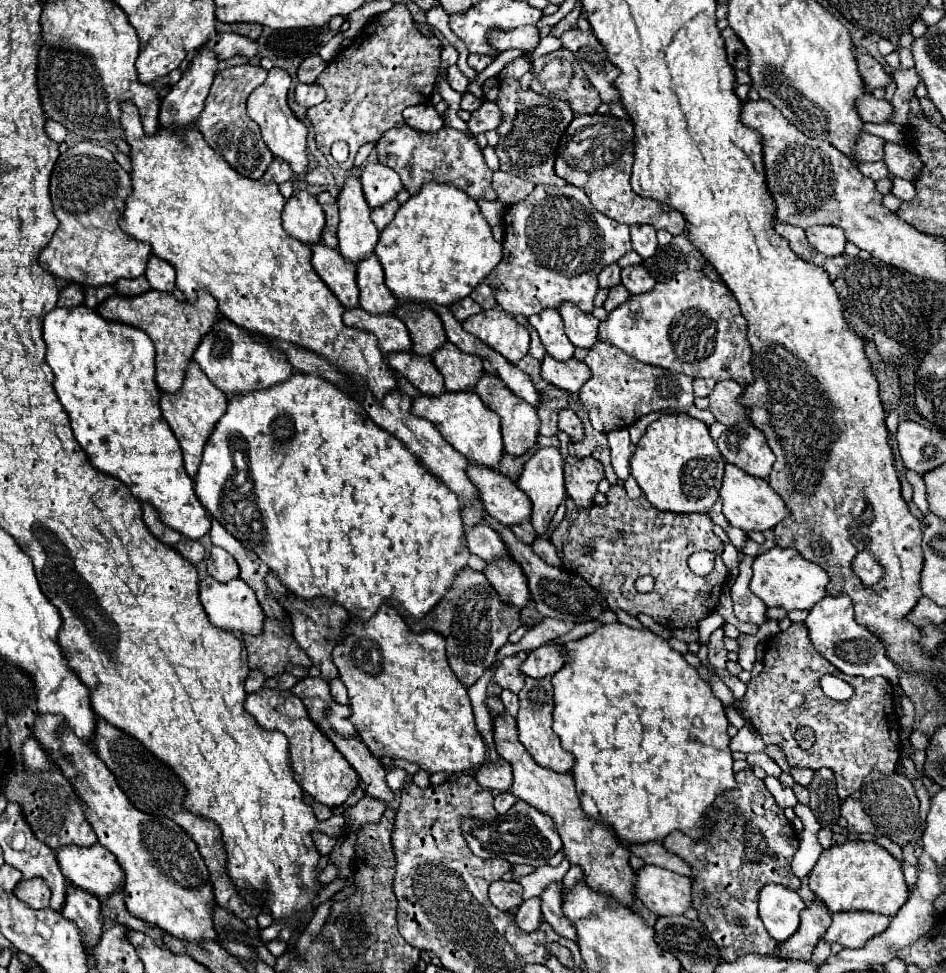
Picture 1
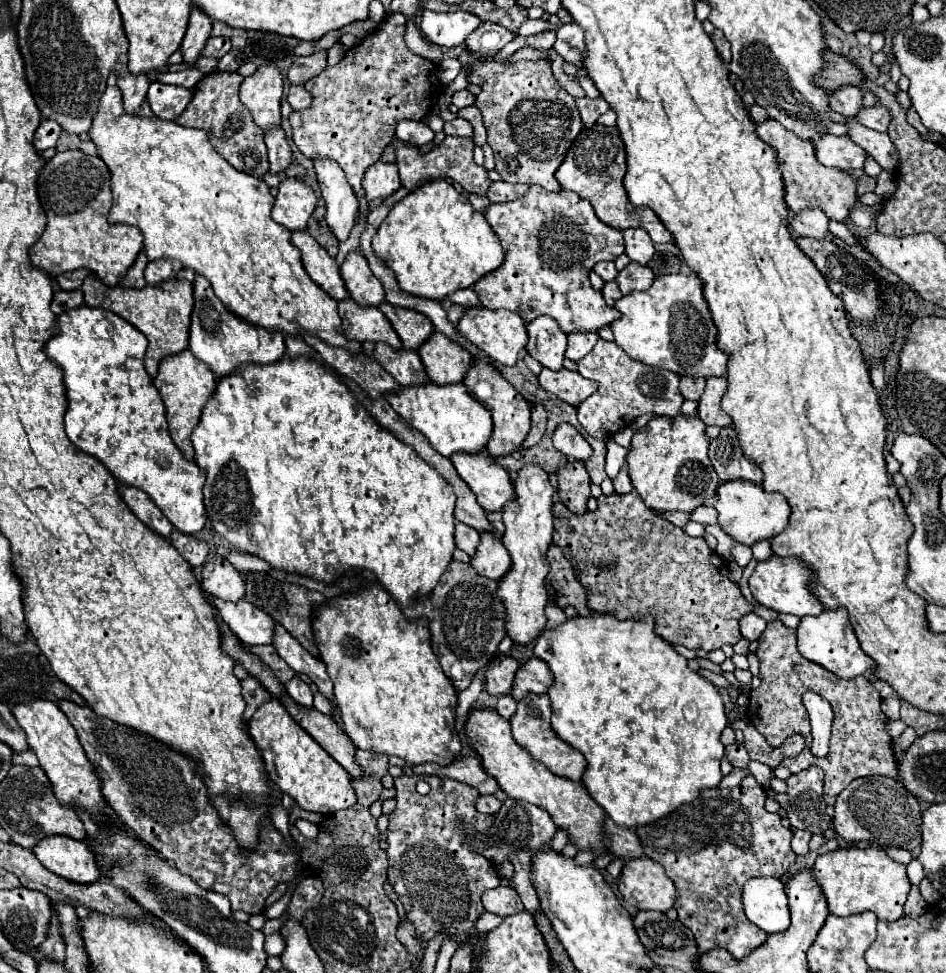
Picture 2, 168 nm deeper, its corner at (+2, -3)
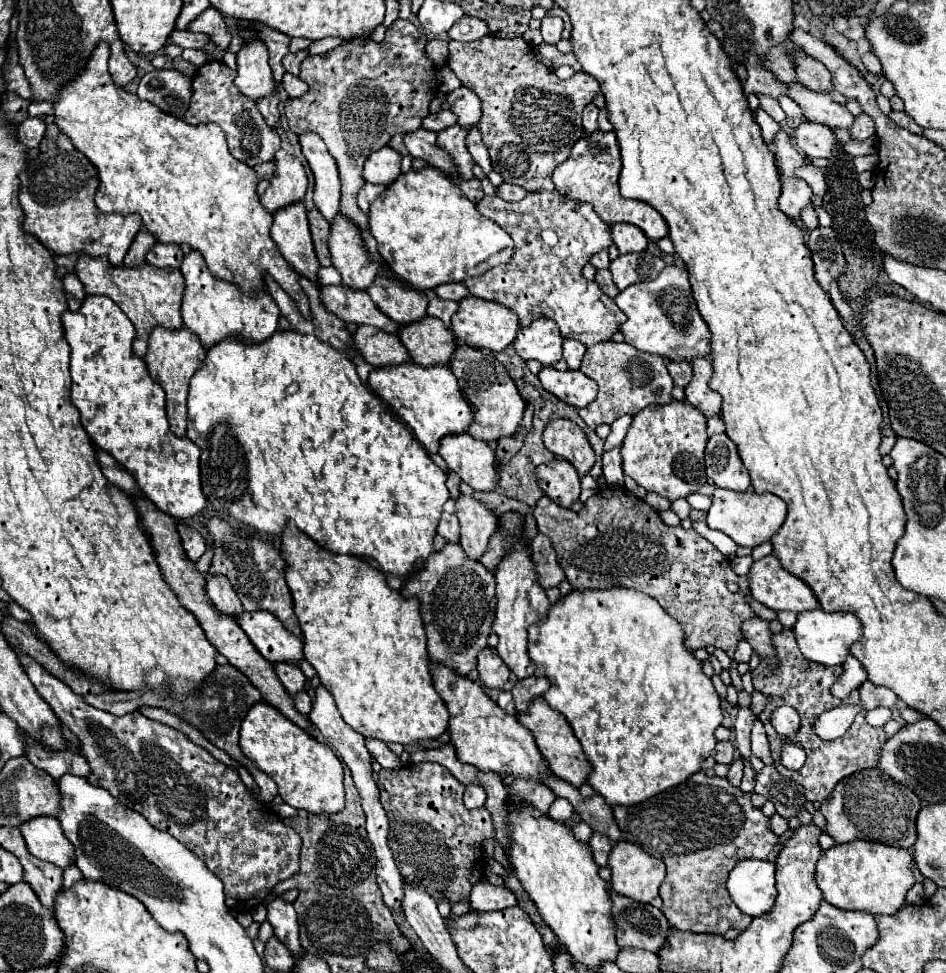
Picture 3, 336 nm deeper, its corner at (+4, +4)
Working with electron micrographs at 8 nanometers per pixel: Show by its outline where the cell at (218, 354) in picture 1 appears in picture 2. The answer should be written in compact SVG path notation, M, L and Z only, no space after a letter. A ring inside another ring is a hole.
M195 275L193 281L193 299L195 309L191 313L191 327L189 327L189 349L197 359L209 365L209 369L217 375L229 375L233 373L241 363L275 363L285 355L285 343L283 335L279 331L269 331L257 325L251 325L243 319L237 319L227 307L221 303L221 299L213 293L211 283Z

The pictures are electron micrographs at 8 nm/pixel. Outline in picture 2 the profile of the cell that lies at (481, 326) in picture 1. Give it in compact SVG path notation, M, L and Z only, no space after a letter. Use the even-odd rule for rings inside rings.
M469 307L459 325L457 325L457 331L469 341L473 343L475 347L479 347L487 357L491 357L493 361L497 363L503 363L503 365L513 365L517 363L517 355L521 349L525 349L527 345L527 329L525 329L525 323L523 319L513 313L513 311L491 311L491 309L485 309L485 307Z

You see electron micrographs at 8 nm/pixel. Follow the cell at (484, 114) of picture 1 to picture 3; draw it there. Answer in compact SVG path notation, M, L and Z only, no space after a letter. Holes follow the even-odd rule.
M441 110L437 114L429 114L427 120L423 120L423 126L433 132L439 132L439 130L443 130L447 126L455 126L455 124L457 124L457 118L451 110Z

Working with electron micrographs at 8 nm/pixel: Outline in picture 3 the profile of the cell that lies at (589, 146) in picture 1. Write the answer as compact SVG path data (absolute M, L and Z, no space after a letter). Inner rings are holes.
M597 130L591 134L583 134L575 142L569 158L555 168L553 184L563 196L589 202L597 212L597 216L609 226L617 222L629 222L639 226L645 232L645 236L651 240L665 238L669 234L669 228L663 216L655 208L651 208L647 202L627 200L619 194L619 184L617 184L619 172L621 172L621 156L619 156L619 144L617 144L615 132Z

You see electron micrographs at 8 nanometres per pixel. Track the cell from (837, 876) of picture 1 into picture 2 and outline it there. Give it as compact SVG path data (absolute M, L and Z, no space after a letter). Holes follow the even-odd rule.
M849 847L819 855L813 865L813 875L827 897L829 913L845 917L873 911L883 921L895 921L903 915L903 905L911 889L905 865L893 861L883 849L875 847Z

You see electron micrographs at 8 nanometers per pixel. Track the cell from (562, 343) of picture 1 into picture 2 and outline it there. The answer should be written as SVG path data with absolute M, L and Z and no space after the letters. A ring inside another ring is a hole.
M537 317L527 325L527 353L543 367L559 371L563 367L563 353L567 347L567 335L561 333L557 321L551 317Z

